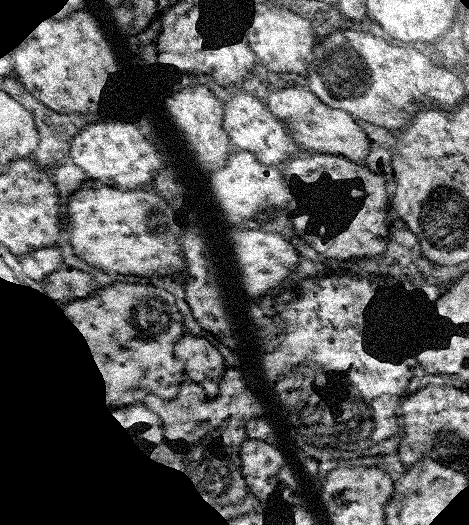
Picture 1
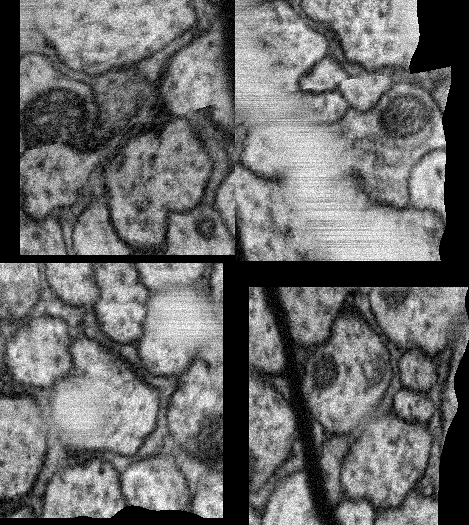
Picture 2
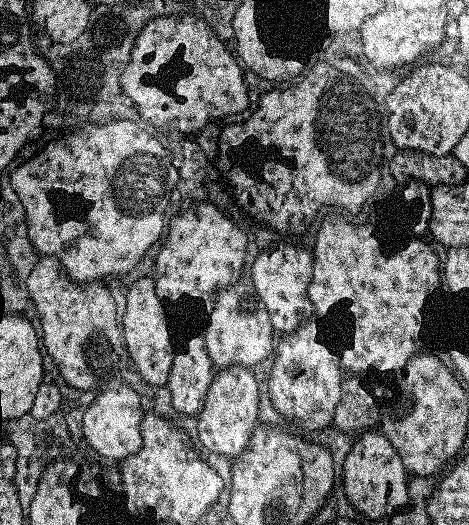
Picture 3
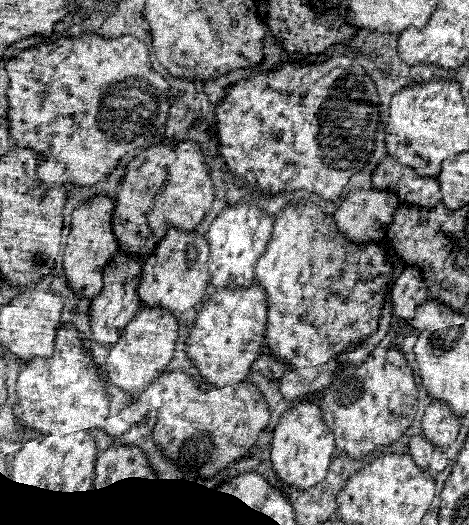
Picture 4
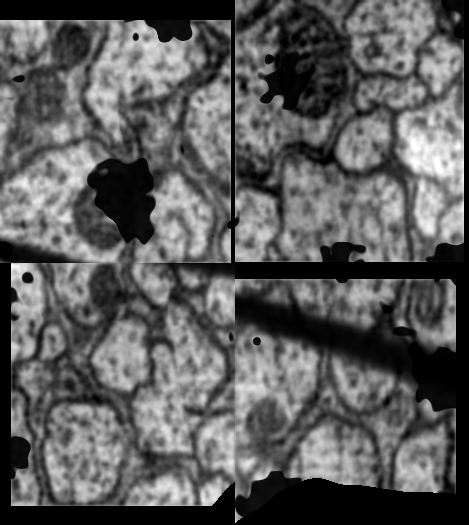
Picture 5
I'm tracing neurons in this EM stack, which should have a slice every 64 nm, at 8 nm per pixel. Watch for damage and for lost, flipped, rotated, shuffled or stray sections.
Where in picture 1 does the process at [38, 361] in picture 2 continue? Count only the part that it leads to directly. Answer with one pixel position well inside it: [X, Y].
[282, 41]

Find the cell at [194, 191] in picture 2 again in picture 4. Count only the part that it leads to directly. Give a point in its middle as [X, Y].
[168, 186]

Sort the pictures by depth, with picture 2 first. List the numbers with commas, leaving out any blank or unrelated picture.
2, 4, 5, 3, 1

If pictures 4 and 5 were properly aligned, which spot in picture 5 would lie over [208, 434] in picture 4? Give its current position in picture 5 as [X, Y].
[267, 398]

